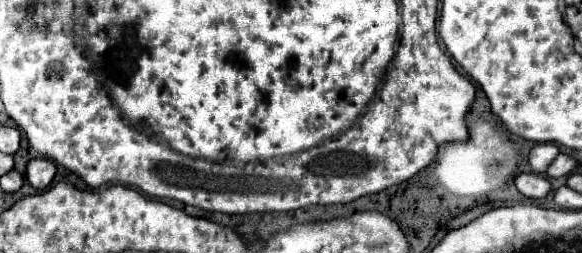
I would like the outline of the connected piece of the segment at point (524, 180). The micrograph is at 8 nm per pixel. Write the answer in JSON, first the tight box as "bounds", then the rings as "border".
{"bounds":[515,172,551,198],"border":[[[533,172],[531,174],[519,174],[515,178],[515,186],[527,198],[545,198],[551,190],[549,180],[541,174],[533,174]]]}

